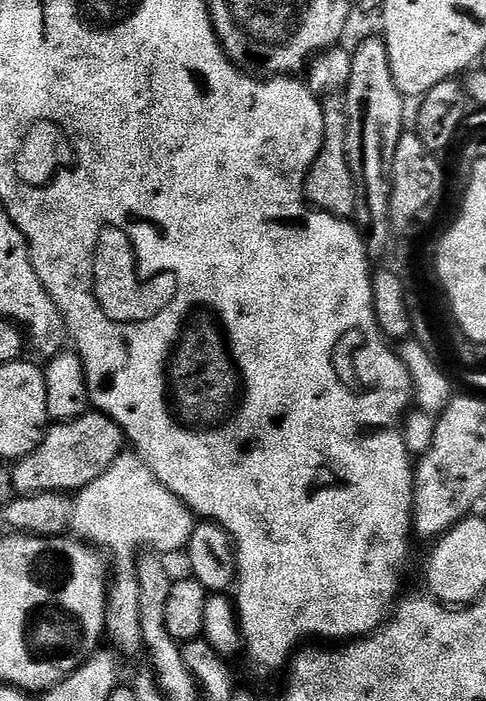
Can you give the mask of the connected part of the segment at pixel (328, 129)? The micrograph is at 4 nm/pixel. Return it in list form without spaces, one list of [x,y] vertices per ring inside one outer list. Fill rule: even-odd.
[[[343,95],[323,97],[324,105],[324,137],[322,150],[318,150],[318,158],[310,166],[304,179],[304,198],[311,207],[329,212],[331,216],[352,218],[356,215],[356,187],[354,174],[348,161],[348,109]]]

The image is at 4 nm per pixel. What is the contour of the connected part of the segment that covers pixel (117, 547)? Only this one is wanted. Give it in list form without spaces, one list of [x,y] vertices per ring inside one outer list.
[[[125,450],[94,482],[75,493],[70,513],[70,532],[75,539],[106,554],[110,561],[108,610],[104,614],[107,639],[121,657],[141,655],[144,647],[140,625],[140,591],[136,561],[145,550],[156,554],[183,553],[197,517],[162,482],[135,451]]]

